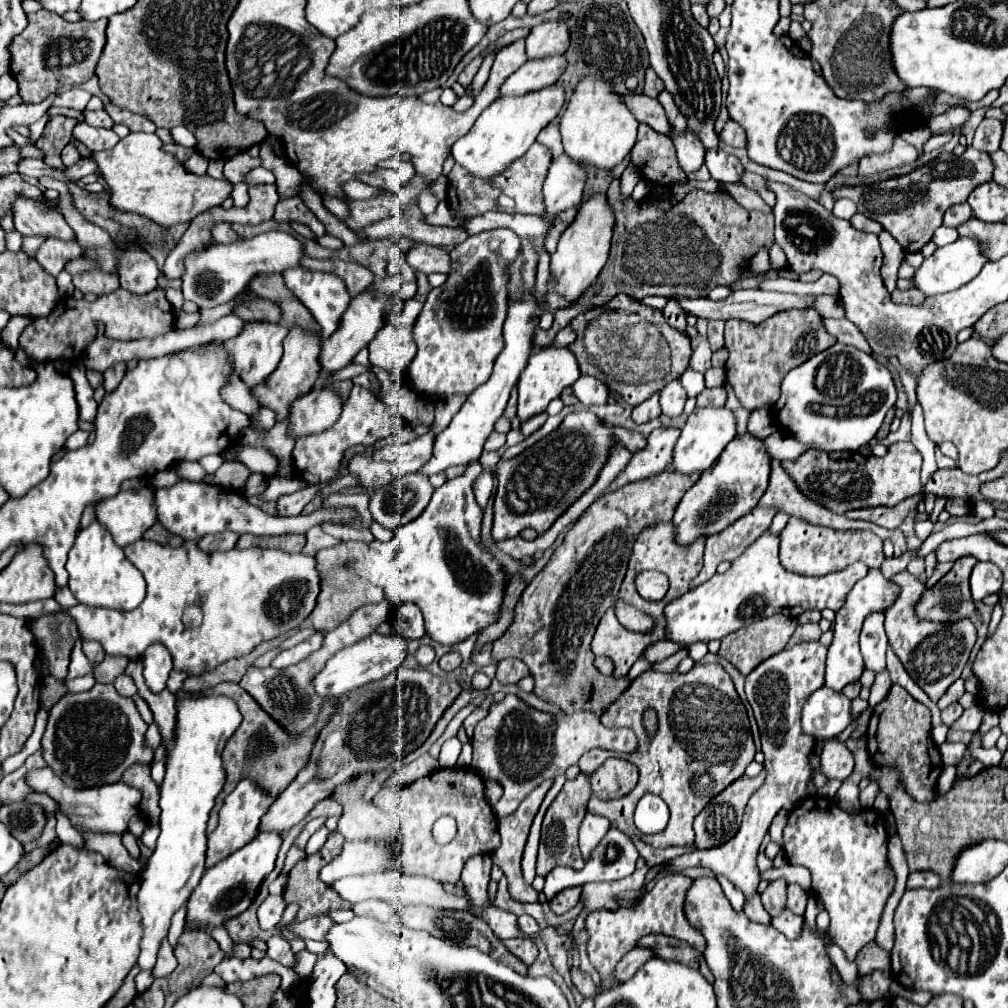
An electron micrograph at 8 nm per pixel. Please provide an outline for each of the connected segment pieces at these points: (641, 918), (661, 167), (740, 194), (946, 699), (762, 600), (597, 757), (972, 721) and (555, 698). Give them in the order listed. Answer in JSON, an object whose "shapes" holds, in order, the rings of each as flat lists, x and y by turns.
{"shapes":[[[667,873,663,879,659,879,655,883,655,887,651,891,647,891,647,895,641,899,639,905,627,909,627,907,619,907,617,911,593,911,585,925,587,925,587,933,589,933,589,943,587,943,587,953,589,959,593,963,593,967,601,973,601,987,603,989,611,989,617,987,619,983,615,983,613,977,613,969,615,965,621,961,621,957,625,953,629,953,637,939,641,939,643,935,651,935,651,933,663,933,669,937,677,937,683,939,687,943,691,943,695,949,703,951,705,949,705,939,703,935,693,929,689,925,689,921,683,915,683,899,687,889,691,887,691,879,681,875,681,873]],[[639,125,637,145,631,151,631,163,641,171,643,179,657,181,659,185,675,185,679,181,687,181,683,169,677,165,673,141,655,133,649,129,649,125]],[[719,183,719,189,729,193,745,209,755,209,755,211,763,211,763,213,773,211,769,205,765,205,765,201,753,189,743,187,741,183]],[[959,678,951,685,951,687,949,687,949,689,947,689,947,691,945,691,945,695,937,701,939,709,949,707,949,705,951,705,951,703,955,703,963,693,965,693,964,680]],[[767,531,757,541,753,541,723,575,713,575,709,581,693,591,687,591,683,597,671,601,665,607,667,639,681,641,685,647,693,641,709,643,711,639,723,639,725,635,735,633,753,621,781,613,785,607,793,609,793,613,797,609,803,613,807,609,821,611,825,607,837,611,845,603,847,593,859,579,867,575,867,571,867,565,853,563,849,569,835,571,825,577,789,573,779,563,779,535]],[[593,749,589,753,585,753,581,759,579,759,579,769,581,773,585,775,593,775,609,757,613,755,619,755,619,753,613,753,613,751,603,751,603,749]],[[976,703,964,710,961,717,949,727,949,731,963,730,974,732,980,727,983,715,983,707]],[[665,469,659,475,629,483,597,499,567,531,563,543,555,547,549,563,523,591,521,601,515,607,515,621,507,633,495,641,493,657,521,659,535,679,535,695,545,701,553,701,565,713,589,709,601,715,629,683,625,677,611,679,595,669,595,655,589,649,595,627,603,613,609,607,615,607,615,615,623,627,639,633,653,631,653,617,625,605,619,599,627,559,641,529,657,521,671,521,681,497,699,477,701,473,683,475,673,469]]]}

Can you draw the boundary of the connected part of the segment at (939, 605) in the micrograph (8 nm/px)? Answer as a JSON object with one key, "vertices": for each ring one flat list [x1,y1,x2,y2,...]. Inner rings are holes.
{"vertices":[[961,557,953,563,953,569,931,589,927,589,915,611,921,619,929,621,957,621,971,617,975,611,973,597,969,591,969,575,975,567,975,557]]}

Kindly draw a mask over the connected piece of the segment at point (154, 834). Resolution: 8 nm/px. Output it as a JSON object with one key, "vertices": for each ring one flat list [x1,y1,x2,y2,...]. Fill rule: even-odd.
{"vertices":[[147,825,145,831,143,831,143,835,139,837,139,841,141,841,145,847,149,847,149,849,153,851,157,837,159,837,159,825]]}

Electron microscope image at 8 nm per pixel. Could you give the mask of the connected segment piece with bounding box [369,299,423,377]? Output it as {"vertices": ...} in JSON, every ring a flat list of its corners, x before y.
{"vertices":[[407,299,401,315,395,315,393,311,387,313,383,329,369,343,371,365,385,369,393,377,407,375,409,361,413,361,417,353,417,345,413,341,413,319,417,319,421,309,423,303]]}

